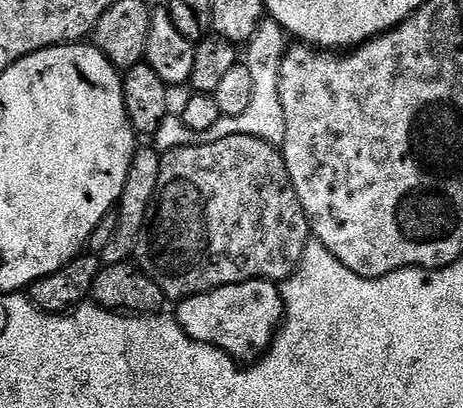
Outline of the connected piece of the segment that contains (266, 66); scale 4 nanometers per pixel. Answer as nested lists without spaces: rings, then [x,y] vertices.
[[[272,19],[260,22],[256,34],[244,48],[244,63],[252,73],[252,102],[244,114],[222,116],[209,130],[196,134],[197,143],[215,144],[220,138],[251,136],[269,144],[280,146],[284,142],[284,102],[280,102],[280,66],[288,47],[288,33]]]

